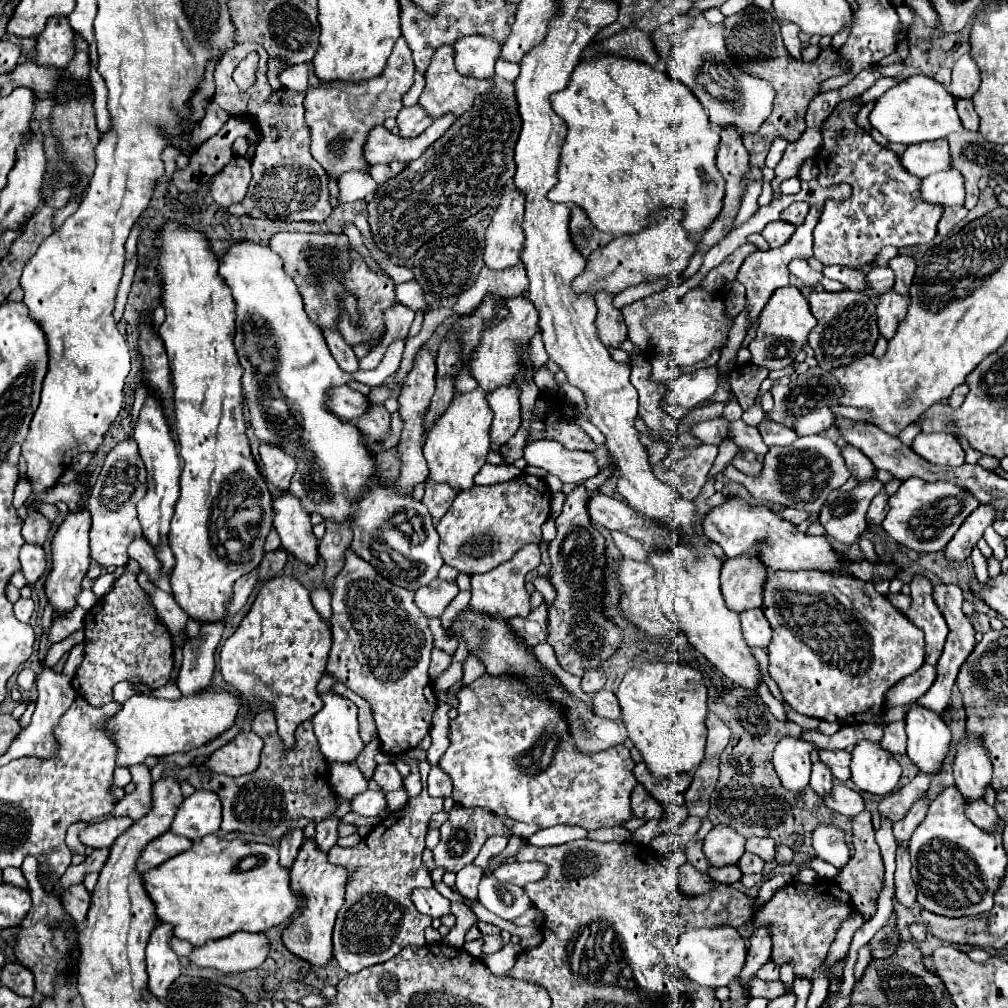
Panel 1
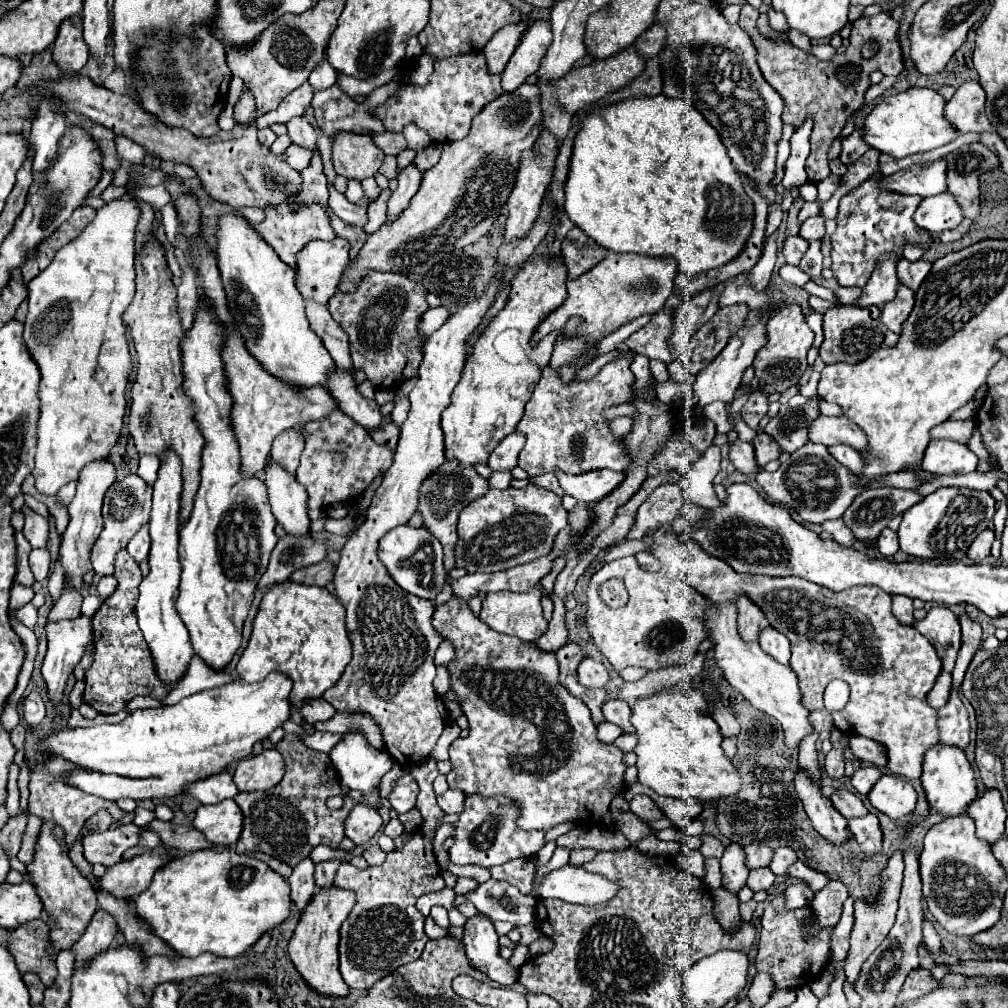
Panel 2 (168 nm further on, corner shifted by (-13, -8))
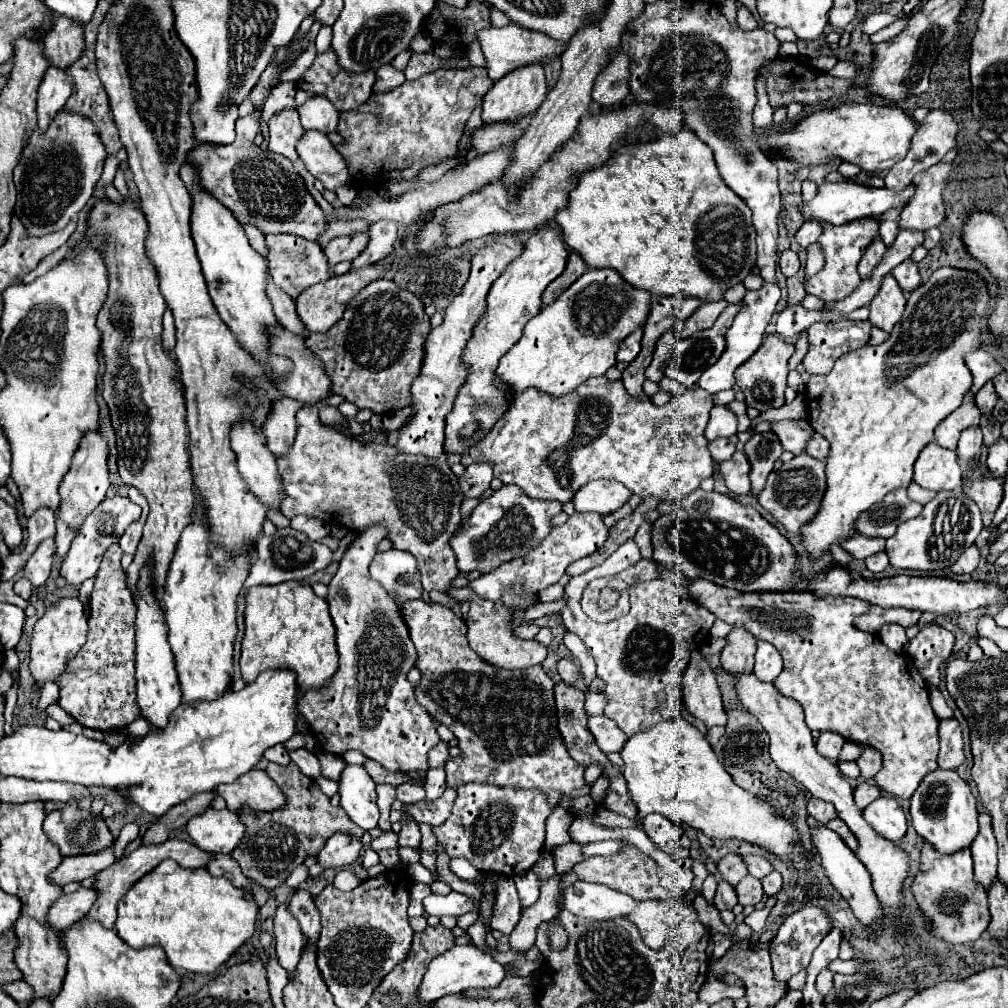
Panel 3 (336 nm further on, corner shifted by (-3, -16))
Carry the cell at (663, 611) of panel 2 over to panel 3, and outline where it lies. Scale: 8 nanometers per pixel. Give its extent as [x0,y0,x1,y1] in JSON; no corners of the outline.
[560,538,716,736]

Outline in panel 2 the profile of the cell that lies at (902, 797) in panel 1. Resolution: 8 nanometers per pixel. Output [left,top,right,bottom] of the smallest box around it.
[846,852,904,982]

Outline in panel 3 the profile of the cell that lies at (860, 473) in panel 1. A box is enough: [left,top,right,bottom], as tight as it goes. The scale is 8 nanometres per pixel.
[806,434,830,462]

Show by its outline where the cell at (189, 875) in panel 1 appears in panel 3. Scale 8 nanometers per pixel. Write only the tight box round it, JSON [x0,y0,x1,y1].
[116,860,260,974]

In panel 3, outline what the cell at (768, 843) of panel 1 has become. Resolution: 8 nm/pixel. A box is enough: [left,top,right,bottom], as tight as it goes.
[718,854,748,886]

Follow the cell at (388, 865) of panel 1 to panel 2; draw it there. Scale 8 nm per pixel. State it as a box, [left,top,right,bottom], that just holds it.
[334,760,444,990]

